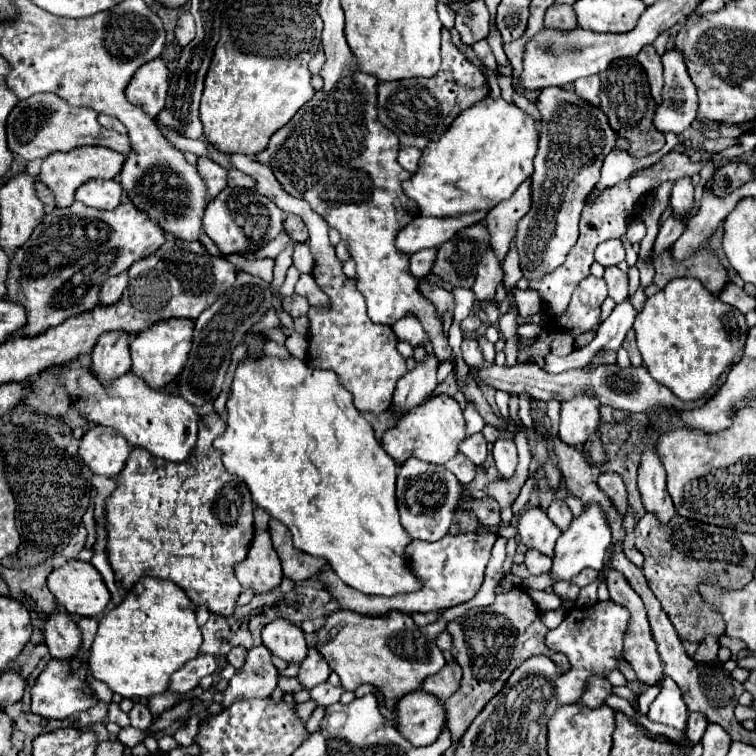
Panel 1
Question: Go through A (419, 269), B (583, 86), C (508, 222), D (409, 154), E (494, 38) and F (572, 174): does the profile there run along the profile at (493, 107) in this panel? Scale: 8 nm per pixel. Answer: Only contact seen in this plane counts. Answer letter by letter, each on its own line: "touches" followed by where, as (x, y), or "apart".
A: touches (423, 249)
B: apart
C: touches (505, 199)
D: touches (418, 161)
E: apart
F: touches (537, 150)

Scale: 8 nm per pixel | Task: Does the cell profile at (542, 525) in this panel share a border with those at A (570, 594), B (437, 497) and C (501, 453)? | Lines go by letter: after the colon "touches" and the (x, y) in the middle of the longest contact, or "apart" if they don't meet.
A: apart
B: apart
C: apart

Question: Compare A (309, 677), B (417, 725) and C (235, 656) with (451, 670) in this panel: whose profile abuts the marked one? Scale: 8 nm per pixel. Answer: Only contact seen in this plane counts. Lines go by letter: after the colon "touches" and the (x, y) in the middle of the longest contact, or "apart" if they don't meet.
A: apart
B: touches (432, 694)
C: apart

